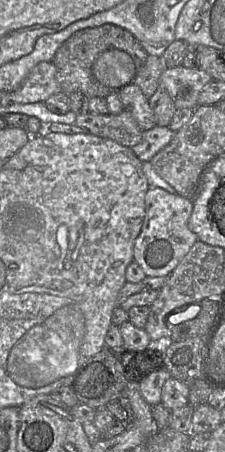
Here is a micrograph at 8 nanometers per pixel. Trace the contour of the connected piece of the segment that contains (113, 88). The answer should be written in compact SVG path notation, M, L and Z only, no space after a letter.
M115 24L88 27L73 33L56 51L52 63L57 70L57 81L61 91L67 95L80 92L86 97L107 97L118 93L123 87L132 84L143 68L148 57L147 51L128 30Z

